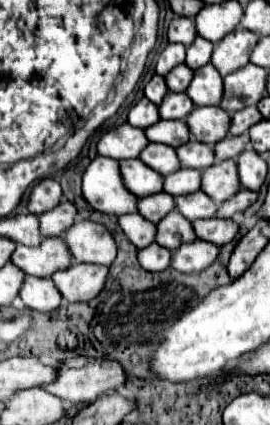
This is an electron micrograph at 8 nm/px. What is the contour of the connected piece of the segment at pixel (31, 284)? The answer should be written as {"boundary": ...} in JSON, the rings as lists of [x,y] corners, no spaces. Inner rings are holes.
{"boundary":[[[26,277],[18,295],[26,307],[36,311],[54,311],[62,301],[62,295],[54,289],[54,283],[40,277]]]}

